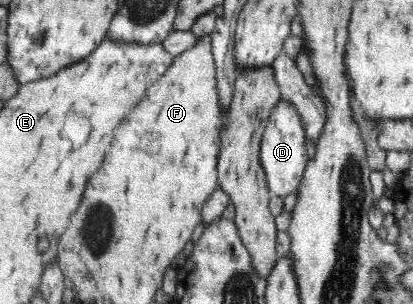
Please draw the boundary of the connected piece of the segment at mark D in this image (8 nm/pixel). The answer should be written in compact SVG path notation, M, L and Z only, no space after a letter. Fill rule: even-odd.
M280 98L280 102L273 108L271 117L268 119L260 144L261 167L267 176L267 187L271 197L286 197L298 191L309 160L305 150L305 140L306 135L299 113L291 103Z

